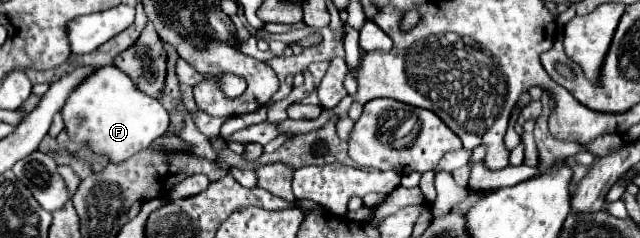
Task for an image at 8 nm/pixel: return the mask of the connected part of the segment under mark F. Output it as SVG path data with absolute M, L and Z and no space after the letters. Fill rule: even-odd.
M105 65L105 67L95 69L89 77L85 77L69 93L69 97L63 105L63 119L65 119L65 131L69 133L69 137L73 141L87 143L95 153L105 155L109 161L125 161L133 153L139 153L139 151L147 149L169 127L169 115L167 115L165 107L157 99L145 97L145 93L141 93L133 85L133 81L121 69L117 69L113 65Z

